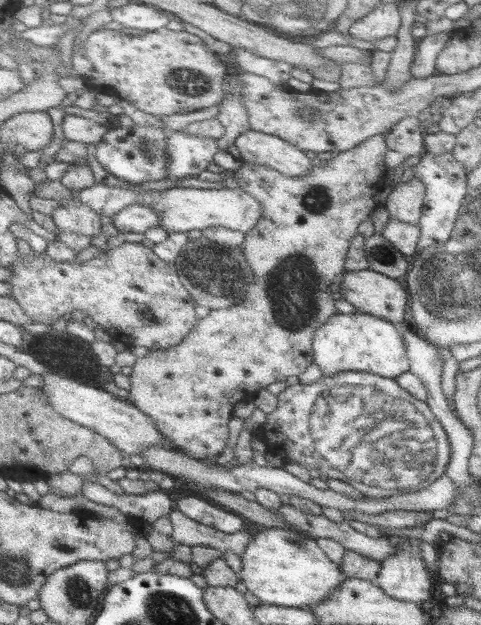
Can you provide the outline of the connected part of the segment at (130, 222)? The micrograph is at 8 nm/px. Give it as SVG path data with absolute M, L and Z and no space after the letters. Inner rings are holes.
M143 204L131 205L129 209L115 214L113 217L114 225L119 231L124 233L147 233L151 227L159 227L162 222L162 215L155 212Z

